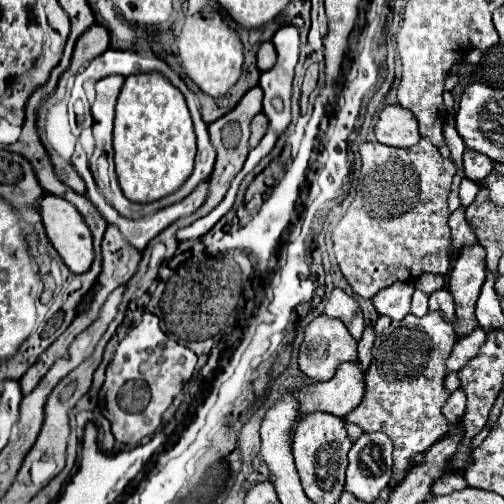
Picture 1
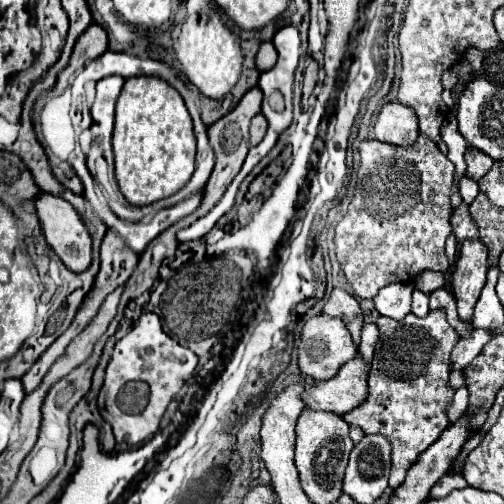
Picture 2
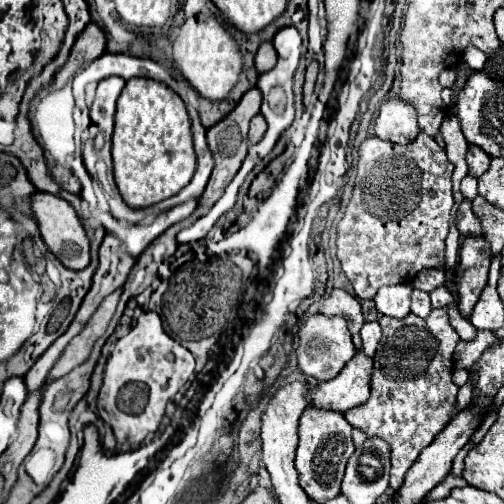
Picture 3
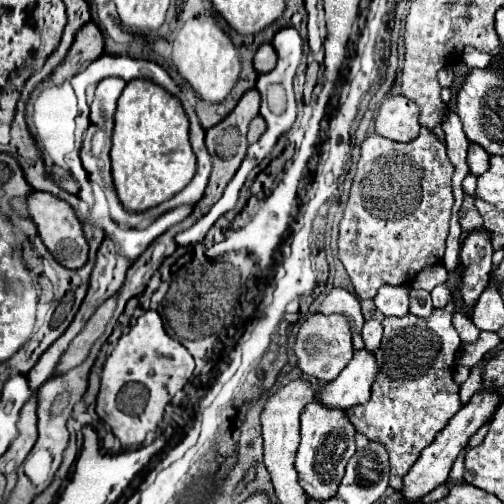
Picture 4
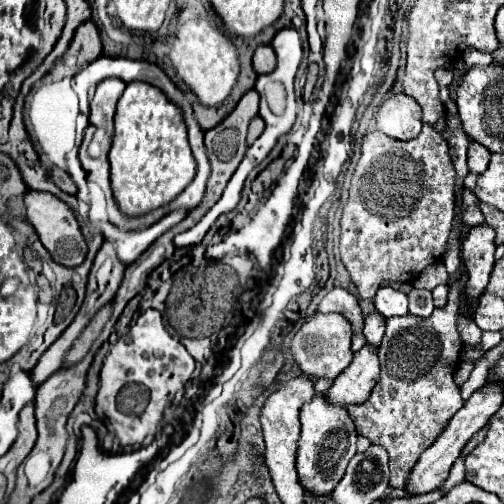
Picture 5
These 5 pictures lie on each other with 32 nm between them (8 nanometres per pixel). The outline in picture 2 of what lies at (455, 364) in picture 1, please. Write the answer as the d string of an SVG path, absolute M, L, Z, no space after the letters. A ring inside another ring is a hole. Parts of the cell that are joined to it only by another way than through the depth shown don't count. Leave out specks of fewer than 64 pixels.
M476 328L470 338L460 338L458 344L456 344L454 350L452 350L450 366L452 366L454 370L456 370L456 368L464 370L464 368L468 366L468 362L472 362L472 360L480 354L480 350L490 342L490 338L492 338L492 332L480 330L480 328Z

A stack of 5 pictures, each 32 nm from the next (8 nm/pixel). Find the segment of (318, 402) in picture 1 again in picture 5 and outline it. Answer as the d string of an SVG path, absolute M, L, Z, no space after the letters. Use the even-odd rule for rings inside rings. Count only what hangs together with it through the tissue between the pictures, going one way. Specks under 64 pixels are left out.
M366 344L360 352L354 354L352 364L334 380L332 388L326 392L326 398L332 404L348 406L368 400L372 388L378 382L380 360L374 346Z

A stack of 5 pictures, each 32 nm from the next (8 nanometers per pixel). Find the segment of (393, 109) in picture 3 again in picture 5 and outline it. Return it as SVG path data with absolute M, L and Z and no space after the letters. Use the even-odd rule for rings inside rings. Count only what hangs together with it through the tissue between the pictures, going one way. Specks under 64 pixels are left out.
M394 94L382 102L376 128L396 140L416 138L422 130L422 108L412 96Z

